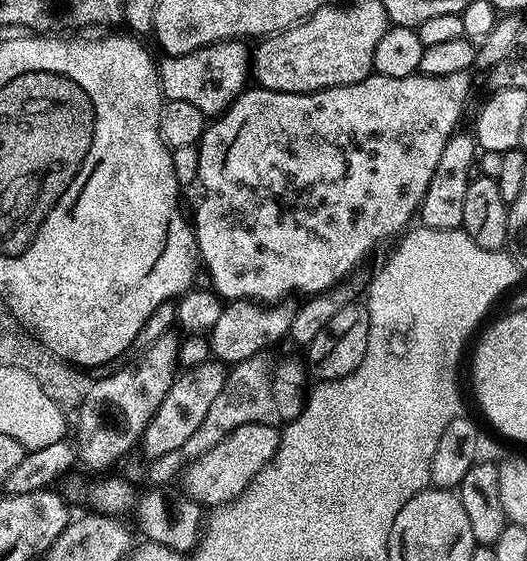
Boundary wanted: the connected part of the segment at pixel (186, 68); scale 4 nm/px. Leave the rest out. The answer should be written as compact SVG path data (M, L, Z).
M221 42L207 44L190 54L164 56L158 64L163 99L190 102L190 106L198 106L198 110L208 118L219 116L244 91L249 79L250 52L244 46L240 42Z

